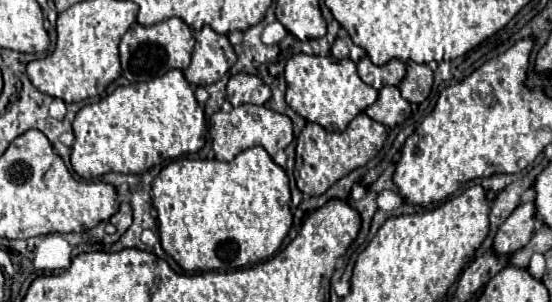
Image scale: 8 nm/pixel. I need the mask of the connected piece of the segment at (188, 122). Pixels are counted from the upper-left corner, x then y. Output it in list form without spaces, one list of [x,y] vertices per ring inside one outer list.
[[[169,70],[165,76],[153,78],[149,82],[119,86],[113,94],[101,98],[99,102],[83,106],[73,120],[73,132],[75,132],[75,144],[71,148],[71,166],[81,178],[89,180],[107,172],[143,174],[151,166],[175,160],[183,154],[193,154],[205,146],[207,124],[203,108],[197,104],[193,88],[185,80],[183,72]]]

